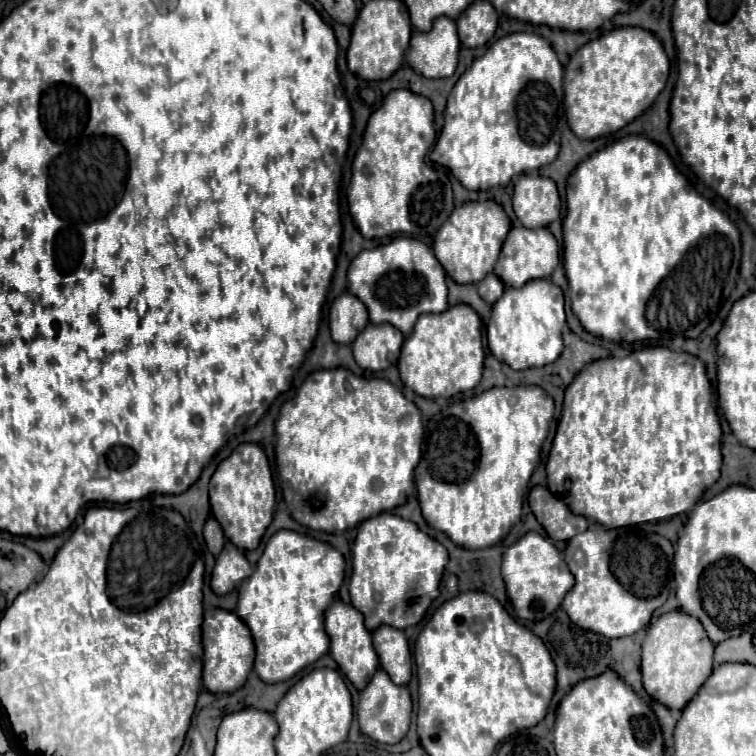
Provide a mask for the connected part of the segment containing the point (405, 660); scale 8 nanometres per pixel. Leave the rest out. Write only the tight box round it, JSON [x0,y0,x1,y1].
[373,625,411,685]

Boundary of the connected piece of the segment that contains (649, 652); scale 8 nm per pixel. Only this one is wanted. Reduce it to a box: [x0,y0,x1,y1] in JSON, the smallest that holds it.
[641,611,713,709]

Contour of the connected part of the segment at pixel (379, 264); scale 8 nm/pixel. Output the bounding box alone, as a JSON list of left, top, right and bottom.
[347,237,447,337]

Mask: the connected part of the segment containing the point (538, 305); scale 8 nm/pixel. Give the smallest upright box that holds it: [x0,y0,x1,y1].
[487,279,565,371]

